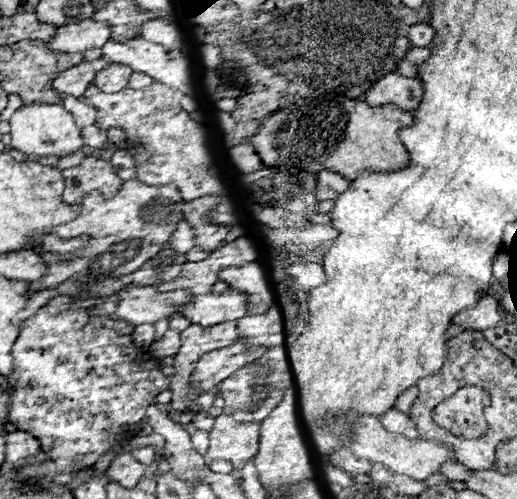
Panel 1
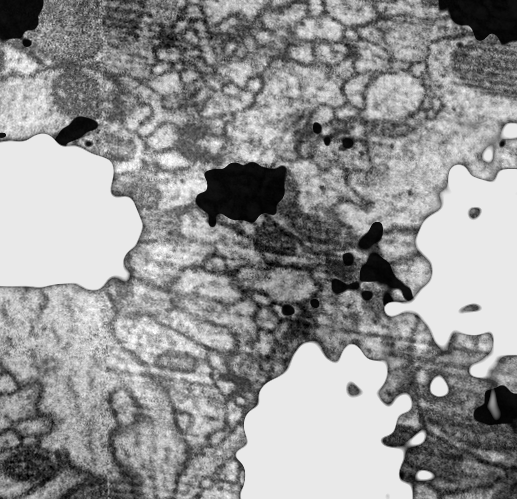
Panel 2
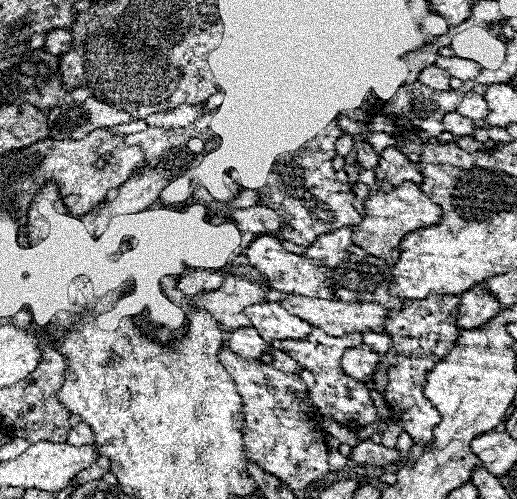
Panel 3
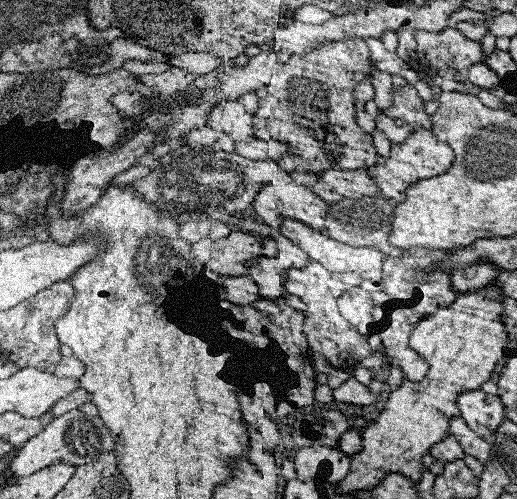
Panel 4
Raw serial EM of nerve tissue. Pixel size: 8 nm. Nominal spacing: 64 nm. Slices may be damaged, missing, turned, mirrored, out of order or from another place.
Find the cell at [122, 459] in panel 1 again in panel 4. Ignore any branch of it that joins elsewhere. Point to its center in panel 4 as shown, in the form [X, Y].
[350, 393]

